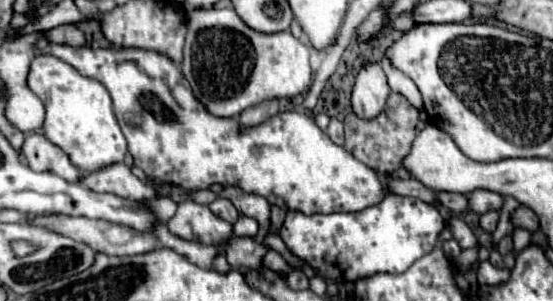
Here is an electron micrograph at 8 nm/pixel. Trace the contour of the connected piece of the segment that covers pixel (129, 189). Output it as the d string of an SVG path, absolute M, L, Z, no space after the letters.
M116 162L106 168L94 170L94 172L86 174L80 182L86 184L86 188L90 188L94 192L116 194L116 196L122 196L128 200L138 200L138 202L156 196L156 190L150 188L148 184L140 182L124 162Z

